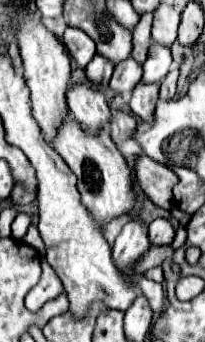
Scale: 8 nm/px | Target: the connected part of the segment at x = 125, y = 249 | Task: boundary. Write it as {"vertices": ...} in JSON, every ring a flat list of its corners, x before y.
{"vertices":[[140,217,128,221,120,235,114,241,112,247,112,259,118,265,118,269,122,269,122,273,128,275,130,267,148,251,150,241,148,241,148,233,144,231,144,221]]}

